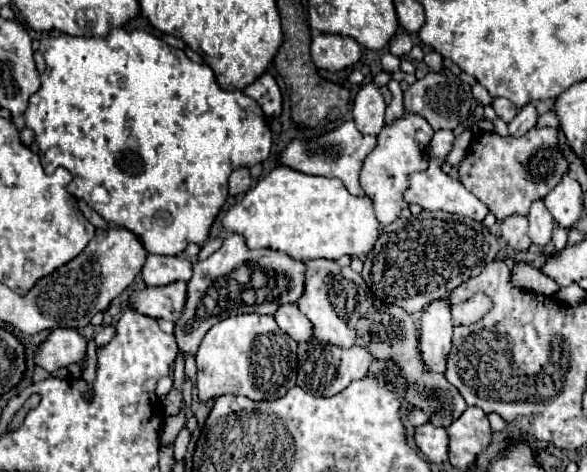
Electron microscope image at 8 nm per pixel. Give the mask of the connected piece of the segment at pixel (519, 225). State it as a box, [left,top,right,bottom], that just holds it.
[501,216,531,250]

